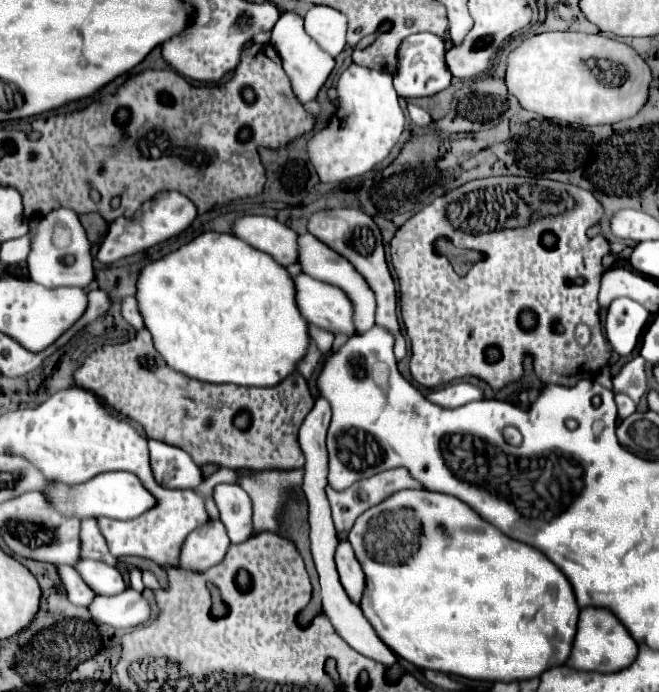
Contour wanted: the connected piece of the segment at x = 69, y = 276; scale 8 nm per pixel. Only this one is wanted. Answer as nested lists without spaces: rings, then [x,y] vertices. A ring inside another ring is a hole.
[[[60,207],[42,217],[42,223],[32,241],[32,251],[28,255],[28,271],[30,279],[44,287],[86,287],[94,279],[86,231],[72,209]],[[68,255],[74,257],[74,263],[70,265],[64,261]]]

